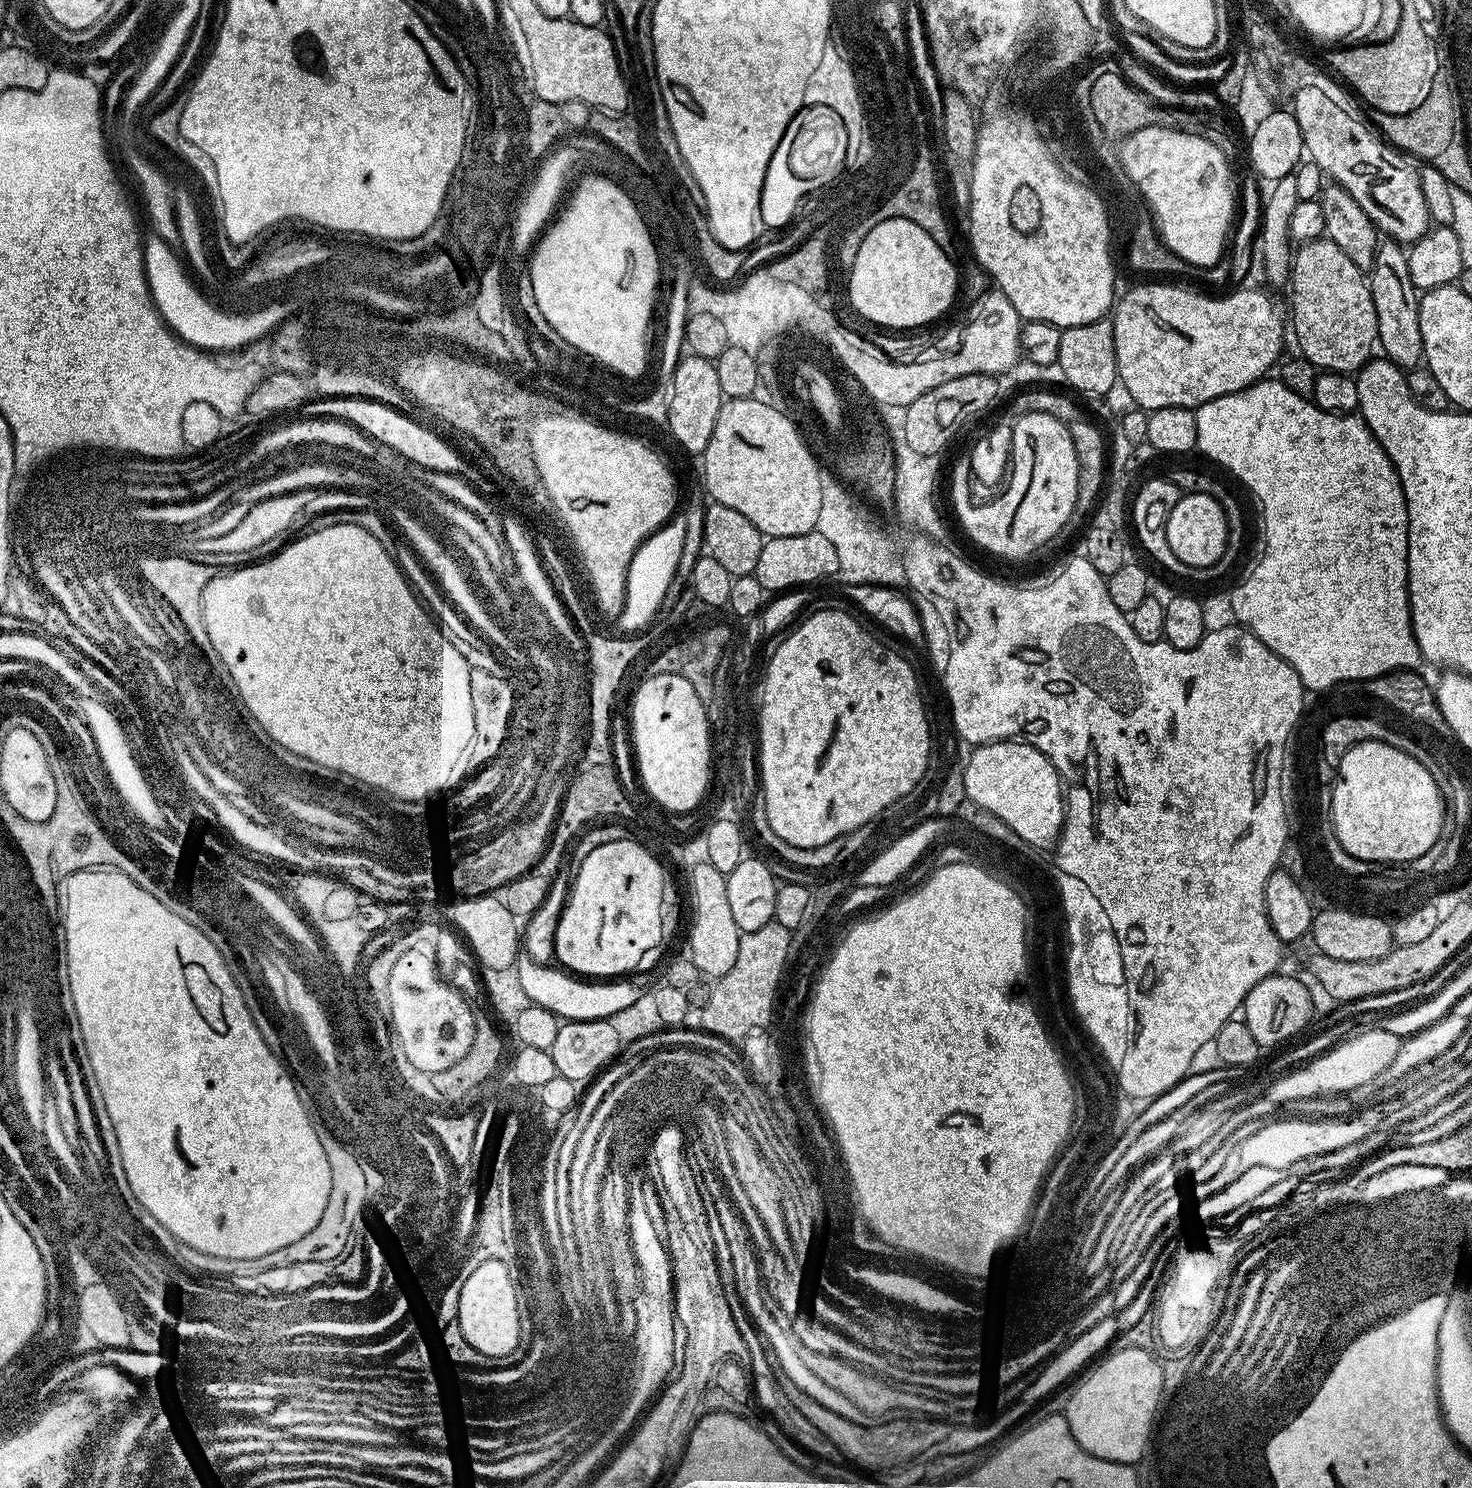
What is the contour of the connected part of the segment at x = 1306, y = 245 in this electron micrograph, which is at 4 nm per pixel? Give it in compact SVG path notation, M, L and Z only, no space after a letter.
M1327 238L1301 243L1291 259L1291 288L1290 332L1296 335L1301 357L1311 362L1317 370L1347 374L1359 372L1362 365L1373 359L1372 348L1377 347L1374 300L1365 273L1350 262L1345 251Z

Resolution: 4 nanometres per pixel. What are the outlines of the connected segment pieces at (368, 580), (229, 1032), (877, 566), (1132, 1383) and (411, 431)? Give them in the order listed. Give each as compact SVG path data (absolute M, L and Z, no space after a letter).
M348 525L330 526L326 530L309 531L308 536L288 544L277 556L264 560L261 564L252 564L249 568L240 566L237 572L225 571L215 576L202 590L202 618L206 622L206 634L210 634L210 642L214 650L218 650L218 658L230 670L230 678L234 678L234 686L238 686L238 694L246 706L246 710L286 750L298 754L302 758L310 758L310 762L318 762L344 778L358 778L379 792L393 796L399 800L427 801L427 796L435 792L444 792L451 784L461 783L460 767L464 764L464 755L469 755L475 738L474 707L470 696L470 670L464 669L464 660L436 636L436 628L426 624L428 608L422 606L422 600L412 600L408 596L408 588L404 588L404 580L396 576L396 568L388 564L388 556L380 552L380 544L372 540L372 536L364 536L360 528Z
M115 870L75 872L68 877L62 885L62 923L68 955L67 978L74 1011L82 1030L82 1042L86 1042L92 1073L94 1078L98 1078L98 1090L102 1090L102 1102L106 1102L106 1114L110 1114L114 1134L118 1134L124 1183L131 1199L140 1202L148 1211L148 1216L156 1218L160 1228L168 1231L167 1235L173 1241L194 1246L218 1258L261 1258L298 1242L302 1234L310 1234L310 1230L318 1226L322 1210L326 1210L326 1198L330 1198L330 1162L306 1116L292 1073L262 1038L257 1017L252 1016L248 1009L245 989L235 981L218 947L191 919L178 918L178 914L162 906L154 894L146 894L142 886Z
M826 468L821 471L823 500L814 530L829 539L837 551L838 570L835 579L846 588L854 585L901 587L904 582L904 569L899 551L896 552L882 533L872 532L869 524L856 512L849 494L836 482L835 473L829 470Z
M1144 1348L1111 1352L1101 1364L1093 1363L1079 1377L1076 1389L1071 1389L1066 1409L1068 1431L1084 1451L1099 1460L1136 1466L1150 1448L1156 1413L1161 1407L1160 1395L1164 1392L1164 1372Z
M328 398L323 401L325 413L339 418L349 424L356 425L361 432L368 433L372 439L380 444L391 448L397 457L405 456L417 464L417 469L429 472L450 472L450 454L448 451L453 445L444 441L436 432L423 428L416 420L411 420L408 414L403 411L396 411L395 408L388 408L387 405L375 400L349 399L349 398Z

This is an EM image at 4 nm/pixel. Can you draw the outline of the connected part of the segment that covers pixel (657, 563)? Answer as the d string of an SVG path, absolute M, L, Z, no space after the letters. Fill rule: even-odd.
M678 514L662 528L653 532L636 549L627 570L626 602L616 618L621 633L634 634L643 631L642 628L653 618L654 614L658 610L661 611L670 578L674 576L678 560L682 556L685 534L685 515Z

